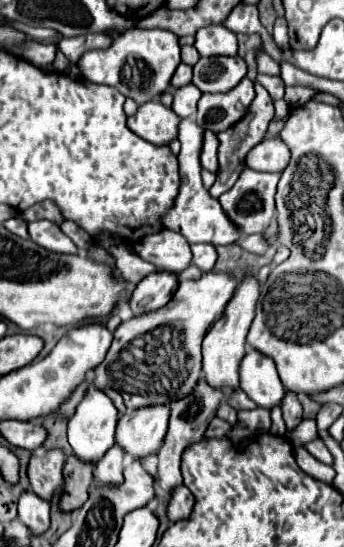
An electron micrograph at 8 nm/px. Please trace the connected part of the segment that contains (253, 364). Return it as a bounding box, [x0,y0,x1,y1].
[240,348,286,410]

